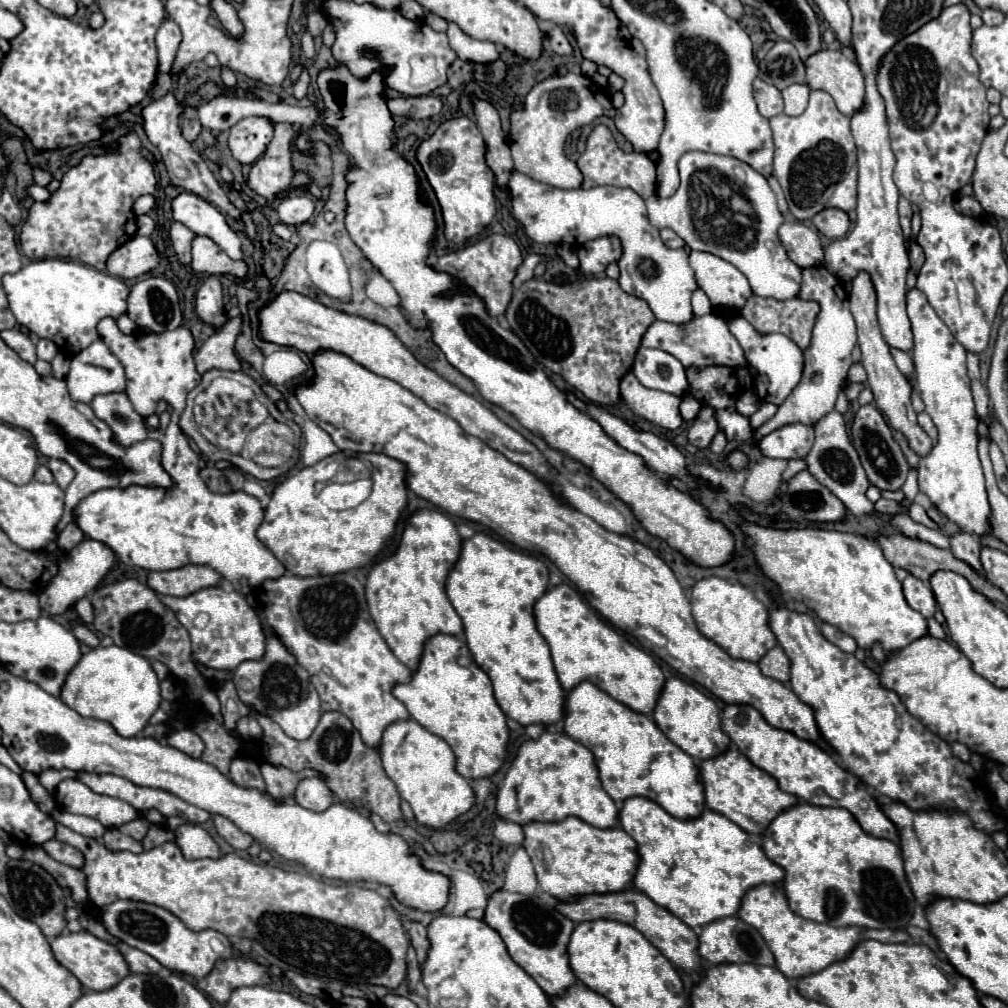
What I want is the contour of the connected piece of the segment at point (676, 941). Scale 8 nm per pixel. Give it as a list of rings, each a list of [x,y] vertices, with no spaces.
[[[628,888],[622,892],[610,892],[610,894],[588,894],[588,896],[578,896],[574,902],[556,902],[556,910],[566,916],[572,922],[584,922],[584,920],[598,920],[598,918],[608,918],[616,922],[624,922],[634,926],[638,932],[644,934],[646,940],[650,940],[670,962],[680,966],[686,972],[698,970],[700,968],[700,956],[698,956],[698,936],[696,932],[686,926],[680,918],[670,914],[666,908],[654,904],[646,894]]]

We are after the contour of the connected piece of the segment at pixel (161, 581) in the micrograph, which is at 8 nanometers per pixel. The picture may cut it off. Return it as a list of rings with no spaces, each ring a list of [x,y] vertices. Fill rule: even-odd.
[[[188,564],[176,570],[148,574],[148,586],[158,594],[170,594],[170,596],[186,596],[196,590],[216,586],[218,582],[220,574],[210,566],[202,564]]]

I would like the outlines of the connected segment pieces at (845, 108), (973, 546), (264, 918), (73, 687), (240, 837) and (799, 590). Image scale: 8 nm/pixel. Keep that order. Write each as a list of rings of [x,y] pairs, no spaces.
[[[822,50],[822,54],[814,54],[806,68],[806,80],[810,82],[812,90],[828,92],[834,98],[836,108],[848,118],[864,108],[864,74],[860,66],[856,62],[850,62],[840,50]]]
[[[956,532],[952,538],[950,538],[950,550],[952,554],[966,562],[972,570],[976,570],[978,574],[982,574],[986,578],[986,572],[982,568],[982,562],[980,562],[980,550],[982,550],[982,542],[978,536],[974,534],[966,534],[966,532]]]
[[[56,826],[56,838],[78,848],[84,854],[88,894],[92,892],[92,904],[100,908],[112,904],[118,898],[150,902],[170,910],[194,932],[210,928],[226,936],[254,938],[270,954],[292,966],[296,972],[322,978],[324,982],[340,982],[350,986],[376,984],[394,990],[406,978],[408,938],[404,924],[400,922],[400,916],[390,906],[390,902],[374,890],[366,890],[356,884],[332,886],[310,874],[286,872],[270,864],[254,864],[250,860],[244,860],[236,852],[224,854],[216,860],[186,860],[174,842],[166,842],[142,854],[110,852],[98,840],[76,834],[66,826]]]
[[[98,646],[84,654],[70,670],[60,700],[80,716],[112,724],[114,730],[126,738],[140,734],[148,724],[148,718],[156,712],[160,704],[160,682],[146,658],[120,646]]]
[[[214,816],[212,820],[214,820],[214,824],[216,824],[218,834],[220,834],[232,848],[236,848],[236,850],[246,850],[246,848],[254,842],[254,838],[252,838],[250,834],[242,832],[242,830],[240,830],[234,822],[230,822],[228,818],[224,818],[224,816]]]
[[[748,522],[742,524],[742,530],[748,536],[748,544],[756,552],[762,572],[794,600],[802,600],[808,608],[812,608],[820,620],[830,622],[832,626],[838,626],[842,632],[850,634],[862,650],[870,650],[876,642],[880,642],[884,652],[890,654],[906,648],[918,638],[928,636],[928,620],[908,606],[902,592],[902,584],[894,574],[894,566],[884,558],[882,548],[874,540],[838,530],[800,528],[786,532],[774,528],[760,528]]]

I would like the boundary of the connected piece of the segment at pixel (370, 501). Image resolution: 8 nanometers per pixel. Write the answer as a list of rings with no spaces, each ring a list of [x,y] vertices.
[[[364,454],[364,460],[368,460],[368,462],[372,464],[372,492],[370,492],[370,496],[368,496],[360,506],[356,506],[356,508],[330,510],[330,508],[326,508],[322,502],[318,502],[318,498],[316,498],[316,494],[314,494],[314,472],[316,472],[318,464],[316,464],[316,466],[310,466],[310,468],[302,468],[302,470],[298,470],[296,474],[290,474],[282,484],[278,484],[278,486],[274,488],[274,492],[272,492],[272,496],[270,496],[270,504],[268,504],[268,508],[264,510],[264,522],[262,522],[260,528],[258,528],[258,538],[260,538],[260,542],[286,566],[286,570],[288,570],[290,574],[304,578],[304,576],[320,576],[320,574],[348,572],[348,570],[366,566],[366,564],[382,550],[382,546],[390,542],[390,538],[392,538],[392,534],[394,534],[394,528],[396,528],[396,522],[398,522],[398,516],[400,516],[402,508],[406,506],[406,492],[408,492],[408,490],[406,490],[406,484],[404,484],[404,474],[406,474],[406,470],[404,470],[404,464],[400,464],[400,462],[394,460],[394,458],[388,458],[386,454]]]

